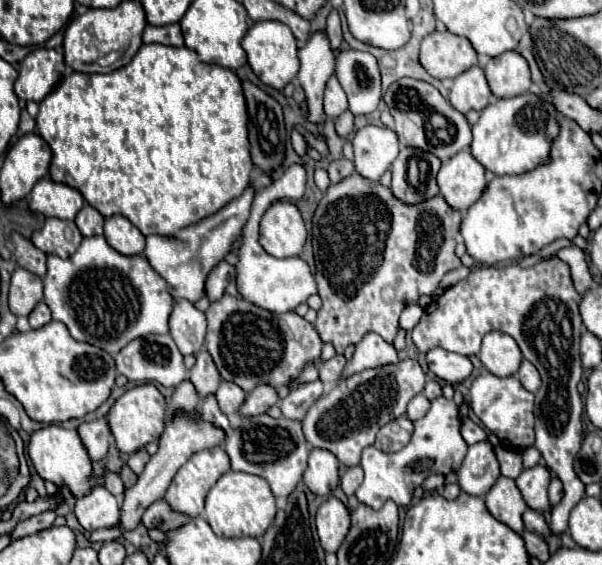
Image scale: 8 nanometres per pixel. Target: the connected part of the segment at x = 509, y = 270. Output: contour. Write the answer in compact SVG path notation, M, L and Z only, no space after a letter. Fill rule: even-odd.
M557 257L539 261L537 265L529 269L523 269L517 265L481 267L481 269L471 269L467 279L445 289L445 293L425 309L421 321L411 331L413 343L417 345L421 353L427 353L433 347L441 347L441 349L461 353L467 357L479 353L483 335L491 331L501 331L501 333L511 335L517 341L523 357L537 367L543 383L539 391L535 393L535 447L541 451L543 459L547 461L547 467L553 473L557 473L557 477L563 483L563 499L551 511L549 527L551 527L551 533L555 535L561 535L569 529L569 513L585 497L585 485L577 477L575 467L573 467L573 461L583 443L583 435L581 435L583 433L583 425L581 425L583 401L577 393L577 383L581 381L581 373L583 373L581 359L579 359L579 335L581 335L581 325L583 325L579 317L579 309L577 309L579 301L581 301L581 295L575 291L571 283L569 267Z

